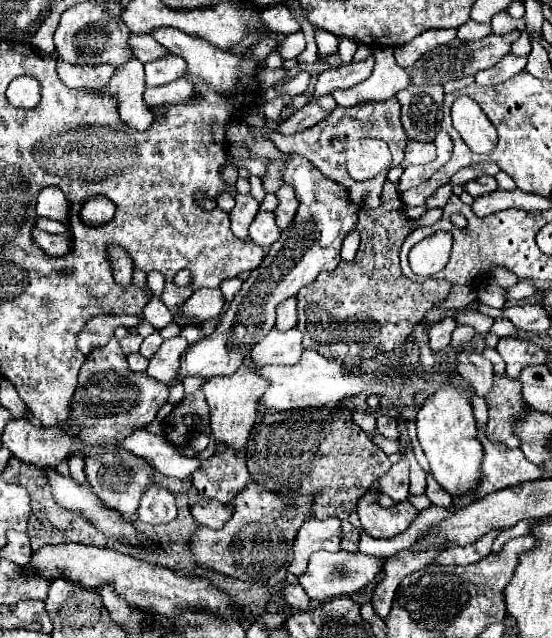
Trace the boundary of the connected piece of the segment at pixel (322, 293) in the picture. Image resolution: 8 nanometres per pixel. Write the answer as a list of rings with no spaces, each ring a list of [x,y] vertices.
[[[388,179],[384,181],[380,201],[382,203],[378,209],[362,209],[358,213],[358,231],[362,233],[362,241],[360,241],[356,259],[350,263],[342,261],[334,271],[320,273],[314,283],[302,287],[296,295],[298,297],[298,325],[296,327],[304,333],[304,347],[312,347],[328,359],[342,359],[346,365],[352,365],[352,369],[354,365],[360,365],[360,361],[372,359],[378,353],[378,349],[386,353],[386,351],[394,351],[396,347],[400,347],[408,339],[412,329],[422,321],[424,313],[432,309],[434,305],[442,303],[452,289],[452,283],[444,279],[442,281],[428,279],[424,283],[416,283],[402,275],[398,251],[410,233],[412,219],[404,215],[402,211],[404,205],[398,197],[396,185]]]

